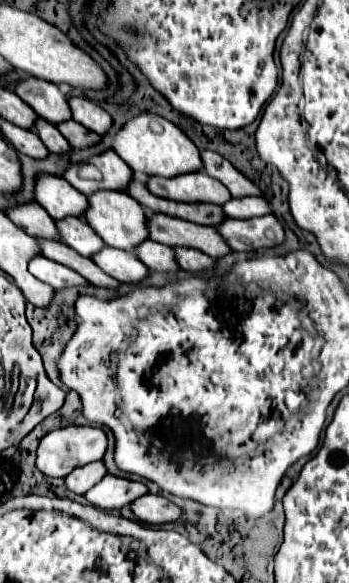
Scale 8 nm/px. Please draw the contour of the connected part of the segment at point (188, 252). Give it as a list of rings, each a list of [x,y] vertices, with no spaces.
[[[173,248],[173,250],[175,250],[179,266],[187,272],[201,272],[201,270],[209,270],[217,266],[215,258],[209,258],[199,250],[191,250],[191,248]]]

